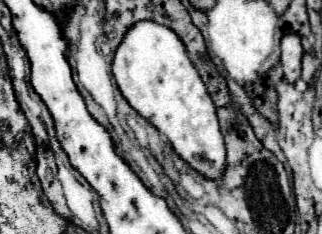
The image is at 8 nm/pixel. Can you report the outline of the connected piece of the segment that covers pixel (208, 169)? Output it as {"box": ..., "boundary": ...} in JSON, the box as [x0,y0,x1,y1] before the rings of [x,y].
{"box":[112,20,226,178],"boundary":[[[152,20],[132,24],[114,52],[112,74],[130,106],[168,138],[178,156],[206,178],[222,176],[226,148],[218,128],[214,102],[210,100],[198,70],[190,64],[182,40],[178,40],[170,28]]]}

